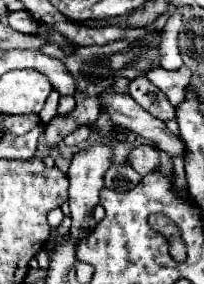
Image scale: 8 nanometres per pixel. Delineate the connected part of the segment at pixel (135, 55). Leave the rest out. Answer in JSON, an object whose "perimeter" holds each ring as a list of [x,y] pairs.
{"perimeter":[[[145,31],[141,33],[137,39],[119,39],[101,47],[79,47],[77,55],[65,55],[61,51],[55,51],[53,57],[61,59],[63,63],[67,63],[67,69],[71,69],[73,77],[75,77],[75,85],[77,85],[77,93],[73,95],[77,105],[75,109],[65,115],[65,117],[53,117],[45,129],[45,141],[49,147],[55,147],[63,141],[65,135],[73,133],[77,127],[81,125],[89,125],[99,117],[99,103],[97,103],[97,93],[105,87],[111,85],[113,79],[117,77],[125,77],[125,79],[137,79],[141,75],[145,75],[149,69],[157,67],[161,61],[161,53],[159,53],[159,41],[161,41],[161,31]]]}

